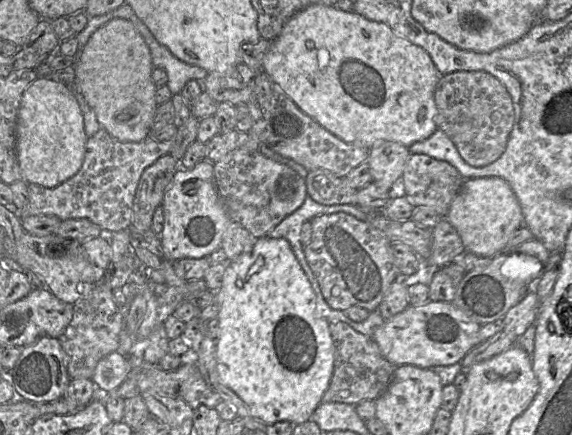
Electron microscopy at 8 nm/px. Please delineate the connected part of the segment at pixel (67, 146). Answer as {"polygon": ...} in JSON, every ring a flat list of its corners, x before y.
{"polygon":[[37,78,23,92,16,123,16,152,23,180,55,188,81,168,87,136,73,92,63,83]]}

